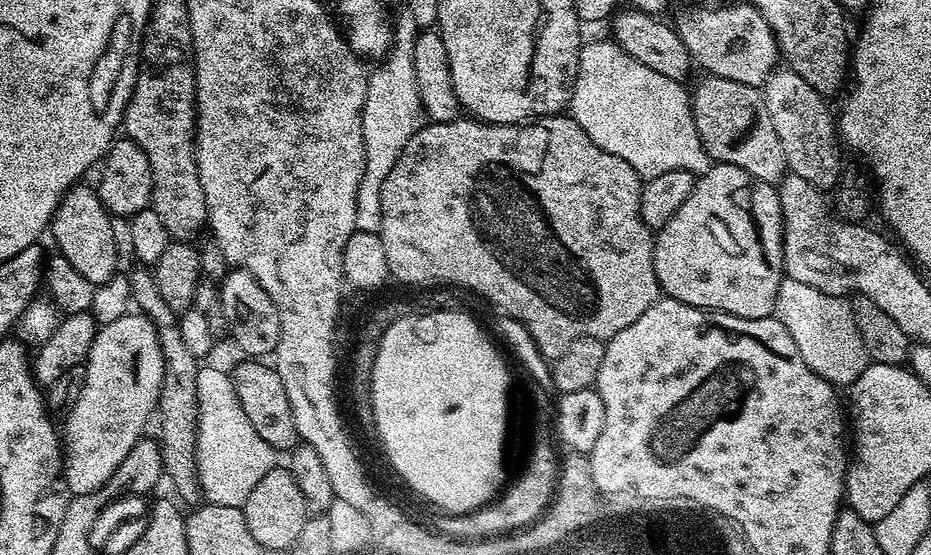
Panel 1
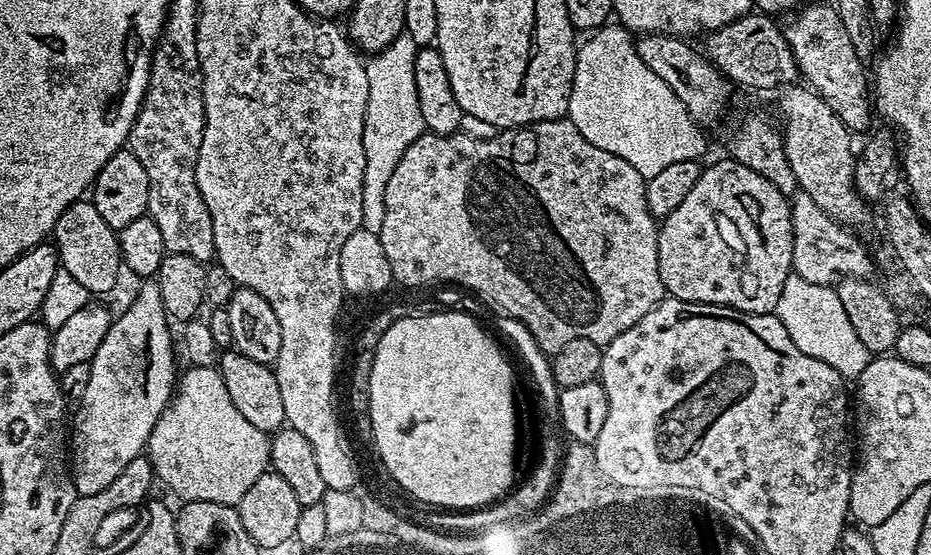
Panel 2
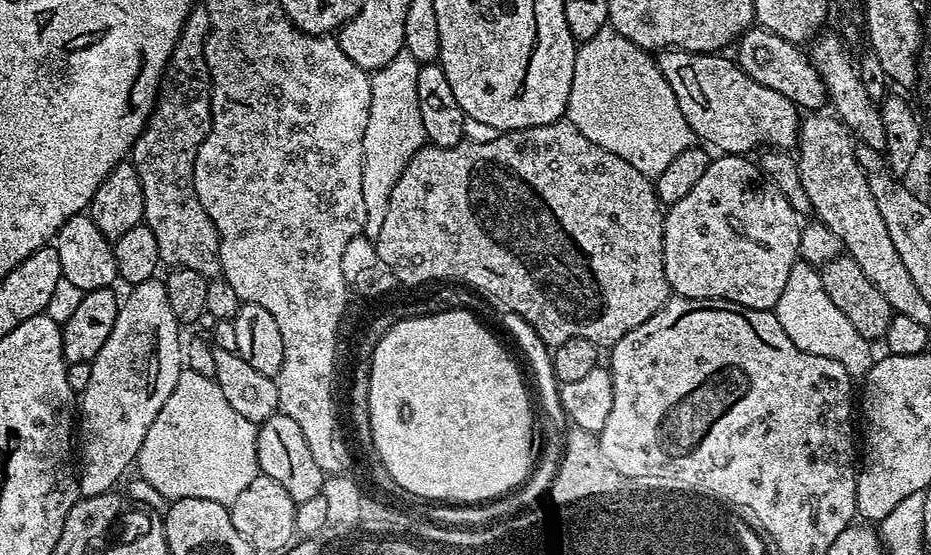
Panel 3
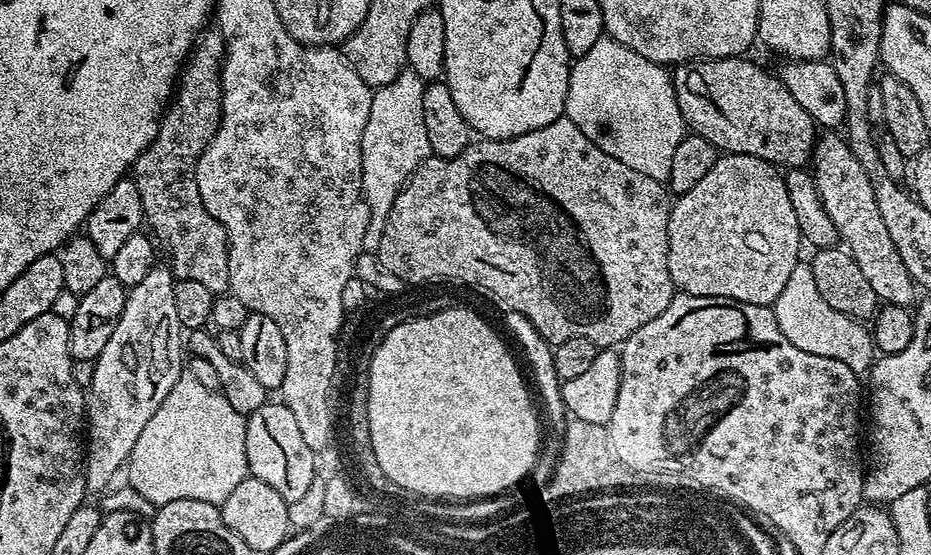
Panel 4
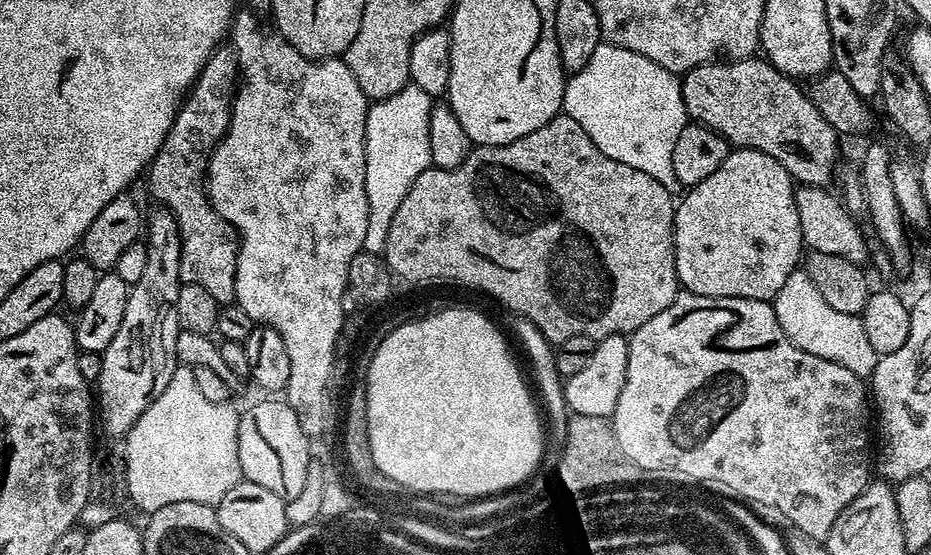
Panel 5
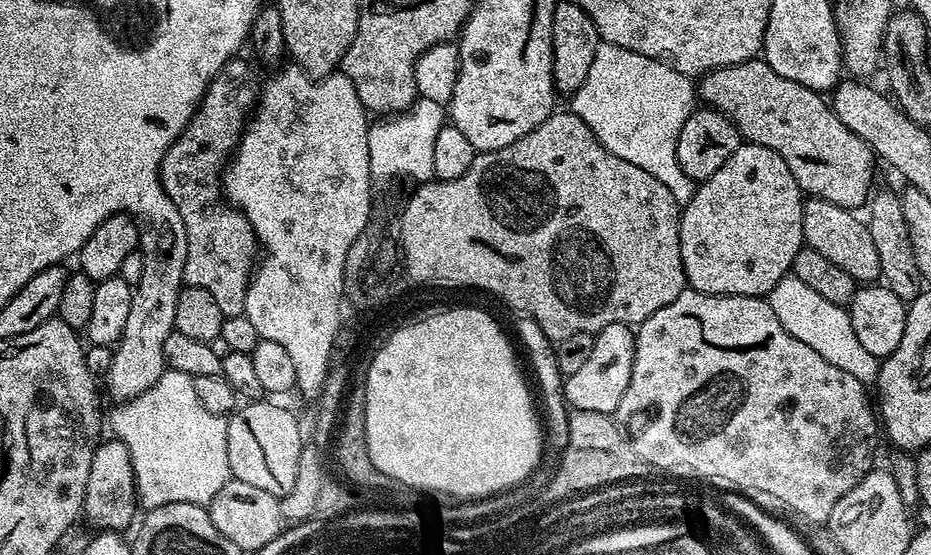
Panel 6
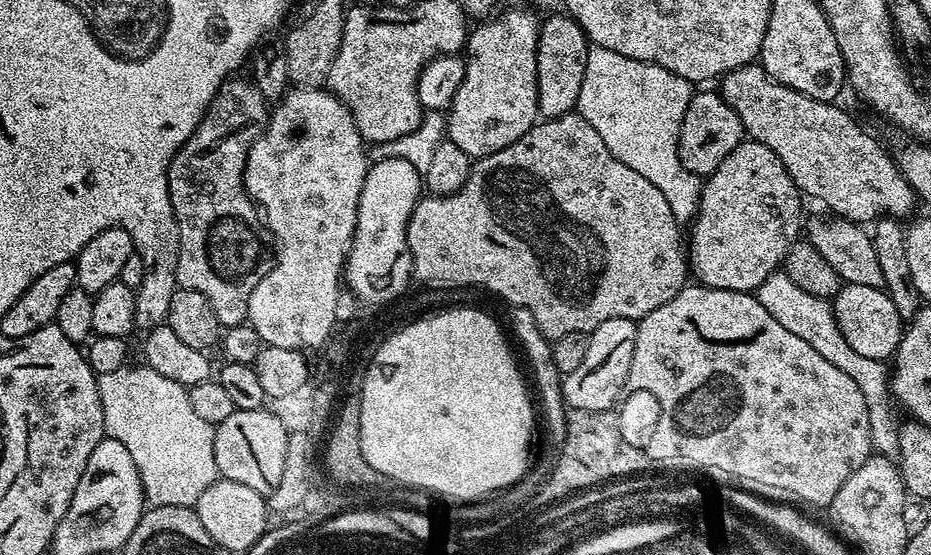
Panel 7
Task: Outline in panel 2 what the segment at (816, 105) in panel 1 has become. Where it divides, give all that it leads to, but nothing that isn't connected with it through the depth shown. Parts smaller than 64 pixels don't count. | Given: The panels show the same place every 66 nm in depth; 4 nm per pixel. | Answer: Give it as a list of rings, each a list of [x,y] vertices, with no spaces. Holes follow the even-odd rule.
[[[807,86],[796,87],[785,87],[779,96],[780,116],[784,119],[784,149],[799,191],[810,194],[832,220],[845,226],[857,226],[867,218],[869,205],[856,188],[858,160],[856,164],[852,157],[853,133],[848,131],[838,114],[822,102],[817,92]]]

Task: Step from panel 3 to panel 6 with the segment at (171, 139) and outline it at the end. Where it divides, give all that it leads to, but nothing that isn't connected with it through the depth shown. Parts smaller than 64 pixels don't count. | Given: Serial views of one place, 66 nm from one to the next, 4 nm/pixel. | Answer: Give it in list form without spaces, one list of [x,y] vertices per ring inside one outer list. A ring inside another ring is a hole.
[[[230,59],[218,70],[186,130],[166,150],[160,167],[160,185],[178,206],[186,226],[184,283],[190,288],[207,290],[224,317],[244,314],[248,284],[258,264],[254,230],[248,219],[224,199],[222,187],[224,170],[258,99],[258,80],[256,84],[251,66],[240,59]]]

